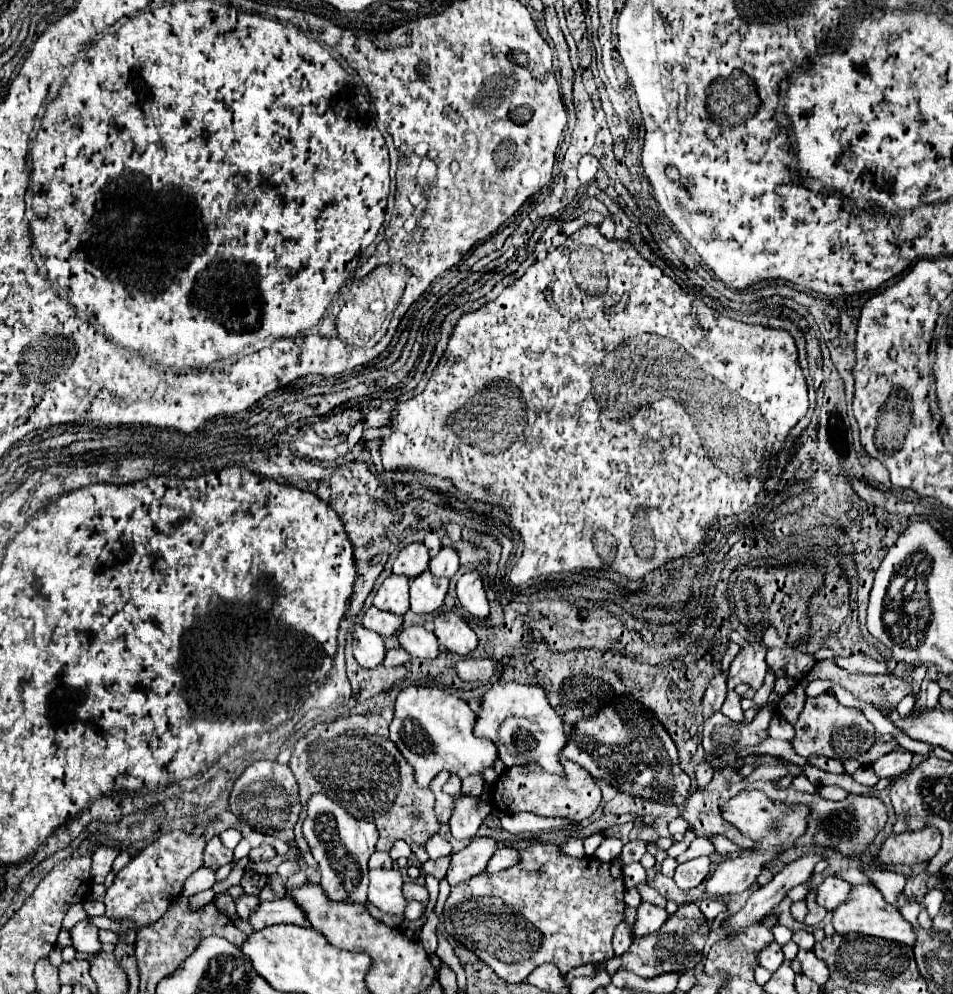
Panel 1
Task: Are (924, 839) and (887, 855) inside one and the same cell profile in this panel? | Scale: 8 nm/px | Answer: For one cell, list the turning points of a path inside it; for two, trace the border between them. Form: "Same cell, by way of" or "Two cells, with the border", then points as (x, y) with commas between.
Same cell, by way of (907, 847)

